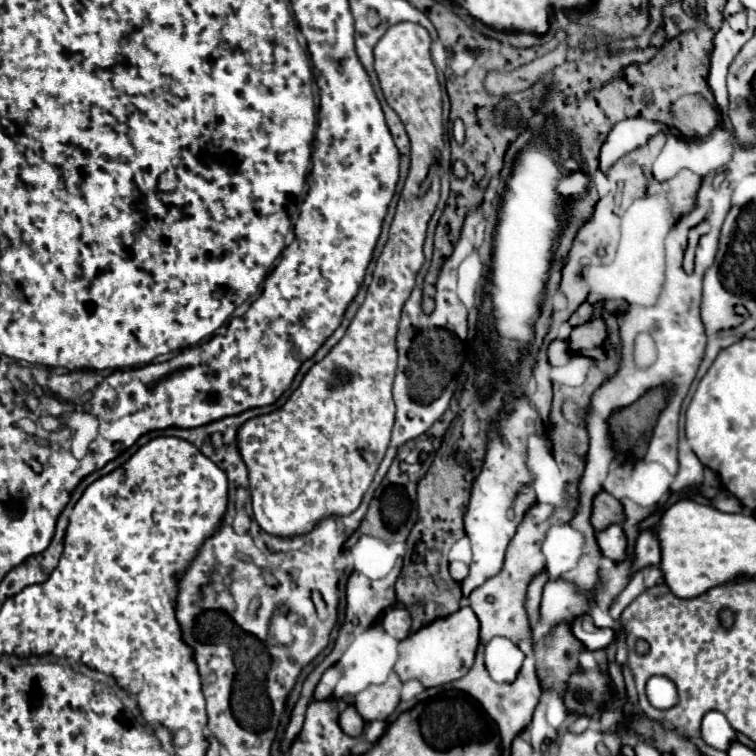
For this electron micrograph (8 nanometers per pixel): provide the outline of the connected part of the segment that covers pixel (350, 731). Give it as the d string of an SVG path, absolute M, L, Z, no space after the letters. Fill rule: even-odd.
M352 705L344 707L344 711L340 713L340 727L350 737L358 737L364 731L364 719L356 711L356 707L352 707Z

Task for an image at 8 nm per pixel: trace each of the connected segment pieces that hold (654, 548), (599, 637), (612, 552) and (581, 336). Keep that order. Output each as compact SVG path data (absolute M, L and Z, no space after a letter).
M646 529L640 533L636 541L636 561L634 571L646 567L646 565L658 565L660 563L660 541L654 529Z
M582 617L574 619L572 631L574 631L574 635L576 635L588 649L592 649L592 651L596 651L596 649L606 649L606 647L614 641L614 631L612 631L610 627L602 627L602 629L596 629L594 633L588 633L588 631L582 629L582 621L584 621Z
M610 525L608 529L596 533L596 537L598 537L598 545L600 545L604 557L608 557L608 559L612 559L616 563L626 559L628 541L626 541L624 529L620 525Z
M594 315L592 321L572 329L568 343L570 343L572 351L594 349L594 347L600 347L606 341L606 335L608 335L608 329L606 329L604 319L600 315Z

